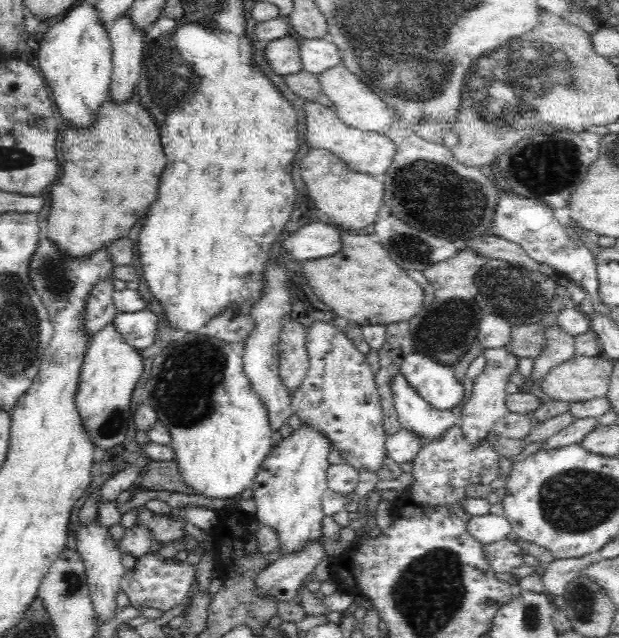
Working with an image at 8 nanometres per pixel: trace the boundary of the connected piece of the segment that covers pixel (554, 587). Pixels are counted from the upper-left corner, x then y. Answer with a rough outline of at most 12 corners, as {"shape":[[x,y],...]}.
{"shape":[[596,556],[555,560],[541,576],[546,593],[563,595],[577,570]]}

